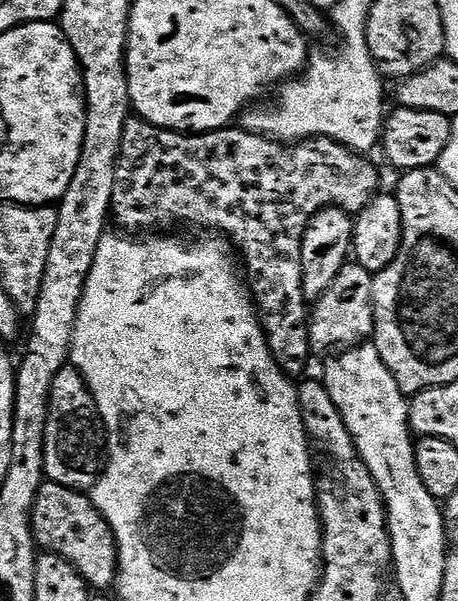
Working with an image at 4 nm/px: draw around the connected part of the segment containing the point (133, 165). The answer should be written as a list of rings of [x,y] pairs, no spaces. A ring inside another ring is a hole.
[[[134,115],[124,127],[114,180],[112,217],[126,229],[154,229],[157,225],[183,221],[186,225],[207,225],[234,237],[233,244],[242,245],[246,261],[254,272],[252,300],[266,330],[272,355],[279,365],[291,367],[309,355],[310,341],[312,345],[308,302],[302,290],[302,240],[306,228],[322,209],[336,208],[358,215],[369,207],[379,192],[378,173],[366,160],[353,149],[346,149],[329,139],[311,139],[287,147],[269,137],[248,133],[241,127],[187,135],[175,133],[173,129],[157,129]]]

